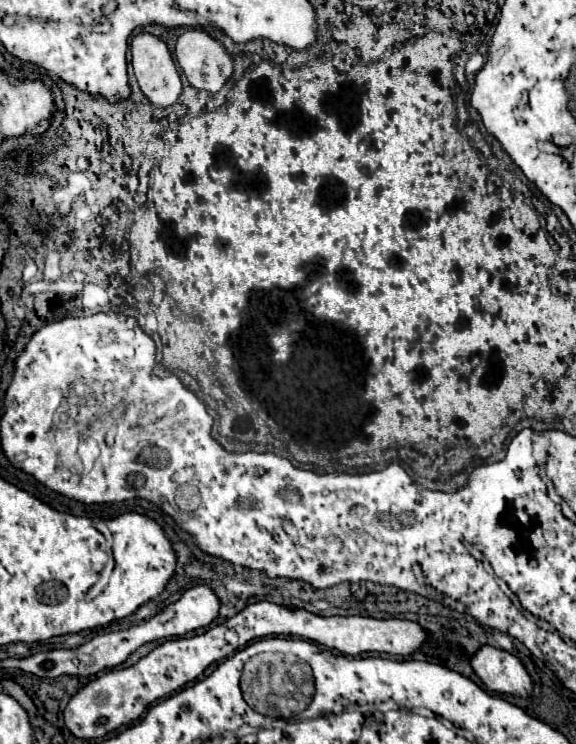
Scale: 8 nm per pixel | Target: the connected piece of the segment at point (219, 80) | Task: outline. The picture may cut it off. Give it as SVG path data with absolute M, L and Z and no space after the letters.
M191 28L191 30L187 30L179 36L177 46L175 46L175 56L177 56L177 62L179 62L181 70L185 72L187 80L191 82L193 88L207 90L207 92L217 92L227 82L227 78L233 76L231 54L225 50L221 40L213 38L209 32L201 30L201 28Z

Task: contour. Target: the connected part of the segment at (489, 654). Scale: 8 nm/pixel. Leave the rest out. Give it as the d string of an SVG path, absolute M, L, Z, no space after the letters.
M487 644L469 658L469 666L491 692L521 698L529 698L533 694L531 676L521 660L511 652Z

